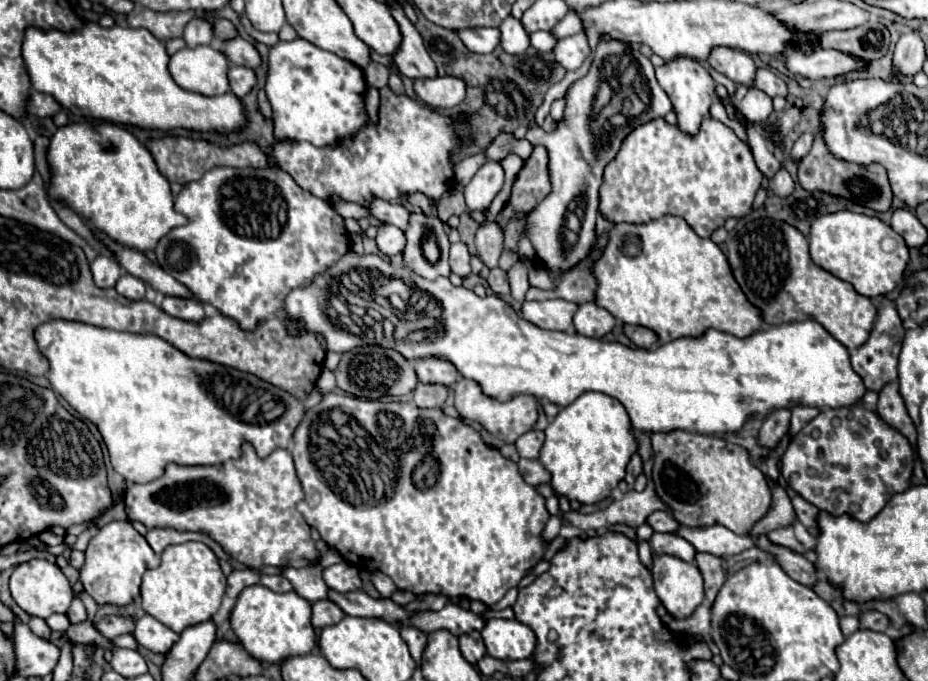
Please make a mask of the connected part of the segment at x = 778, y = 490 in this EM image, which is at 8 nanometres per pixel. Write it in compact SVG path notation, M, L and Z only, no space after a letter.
M765 476L765 478L767 478L767 484L769 484L769 488L771 488L773 502L771 502L771 508L769 508L767 516L763 516L763 518L755 524L755 528L753 528L753 532L751 532L751 534L755 534L755 536L767 534L767 532L771 532L771 530L775 530L775 528L785 528L785 526L793 526L793 524L795 524L793 506L791 506L791 500L789 500L785 488L783 488L779 482L771 480L769 476Z

